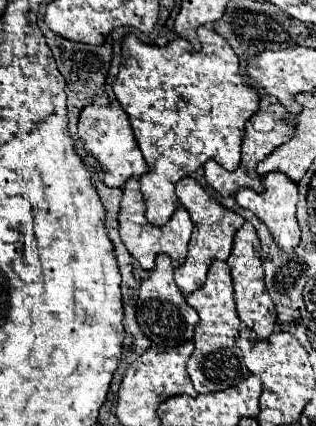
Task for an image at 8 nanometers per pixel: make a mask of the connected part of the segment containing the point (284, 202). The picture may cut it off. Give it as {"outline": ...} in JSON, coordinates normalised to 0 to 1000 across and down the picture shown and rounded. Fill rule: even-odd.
{"outline":[[[848,406],[835,420],[829,420],[829,434],[835,434],[835,453],[810,453],[797,444],[759,444],[741,467],[759,486],[772,491],[791,491],[861,547],[867,566],[880,570],[880,580],[892,580],[905,594],[924,594],[943,570],[949,570],[949,533],[943,533],[943,519],[937,519],[937,467],[943,467],[943,439],[937,430],[899,411],[899,406]]]}

